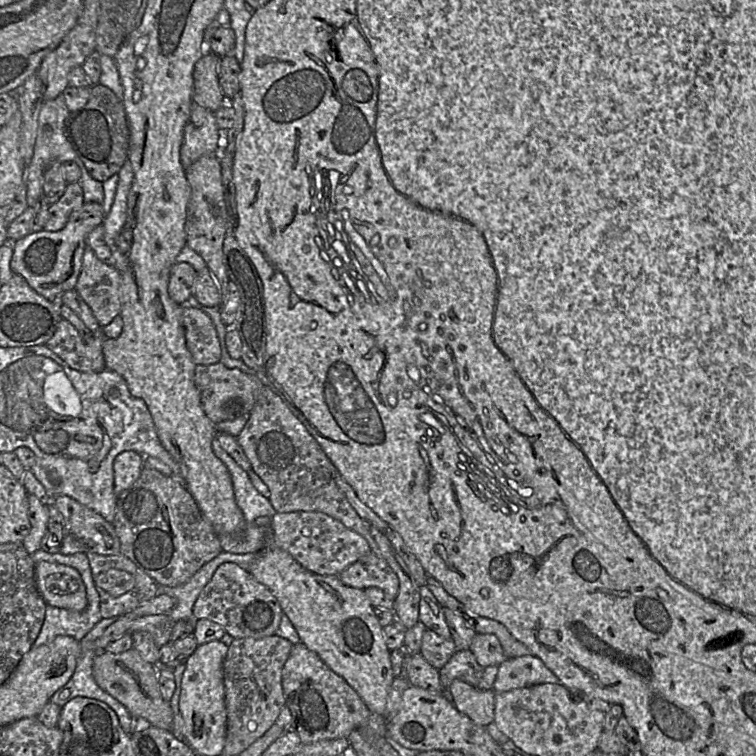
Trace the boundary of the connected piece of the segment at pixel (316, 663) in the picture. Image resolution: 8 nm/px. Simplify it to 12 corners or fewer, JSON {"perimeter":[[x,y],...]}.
{"perimeter":[[303,643],[282,688],[303,744],[347,738],[371,714]]}

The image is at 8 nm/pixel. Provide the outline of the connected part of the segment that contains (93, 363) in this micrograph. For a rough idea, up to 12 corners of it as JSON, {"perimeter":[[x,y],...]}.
{"perimeter":[[61,320],[46,346],[70,368],[106,369],[101,330]]}

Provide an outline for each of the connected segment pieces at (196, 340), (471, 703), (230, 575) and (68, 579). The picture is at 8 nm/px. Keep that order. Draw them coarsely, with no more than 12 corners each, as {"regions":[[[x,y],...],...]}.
{"regions":[[[182,306],[187,349],[196,365],[221,361],[216,328]],[[453,680],[456,709],[476,725],[493,723],[496,694]],[[225,562],[193,606],[233,638],[276,634],[265,585]],[[46,561],[35,565],[47,605],[87,607],[78,570]]]}

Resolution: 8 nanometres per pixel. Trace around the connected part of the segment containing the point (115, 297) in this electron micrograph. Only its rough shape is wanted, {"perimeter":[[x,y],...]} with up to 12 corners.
{"perimeter":[[83,253],[74,290],[99,326],[121,312],[122,273]]}

